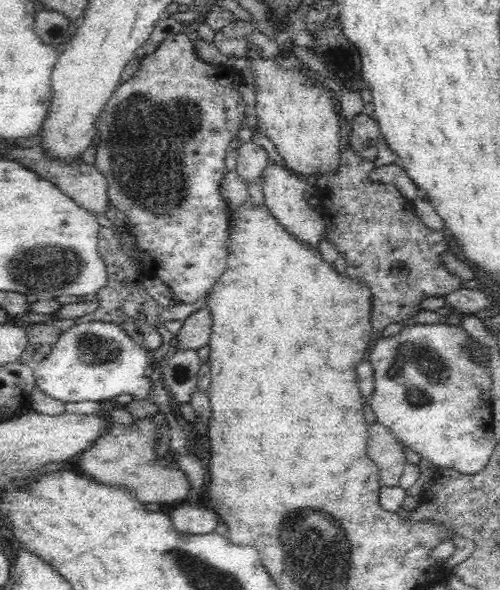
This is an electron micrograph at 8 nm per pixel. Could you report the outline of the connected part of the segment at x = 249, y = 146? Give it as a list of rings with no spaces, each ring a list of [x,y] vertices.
[[[243,142],[238,147],[236,172],[245,183],[257,183],[268,160],[263,146],[255,142]]]

